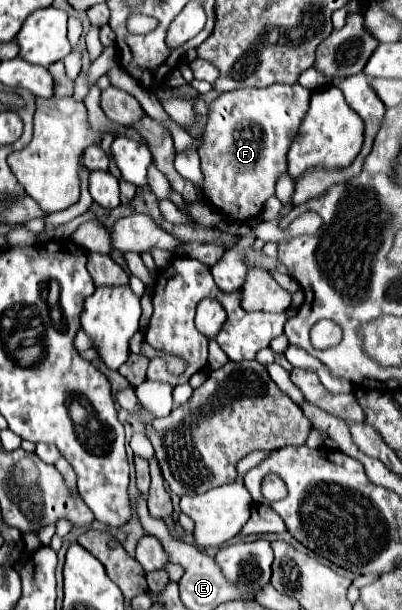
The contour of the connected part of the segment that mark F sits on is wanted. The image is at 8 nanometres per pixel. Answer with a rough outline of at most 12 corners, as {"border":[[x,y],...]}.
{"border":[[224,92],[210,104],[206,196],[250,220],[286,172],[312,92]]}

